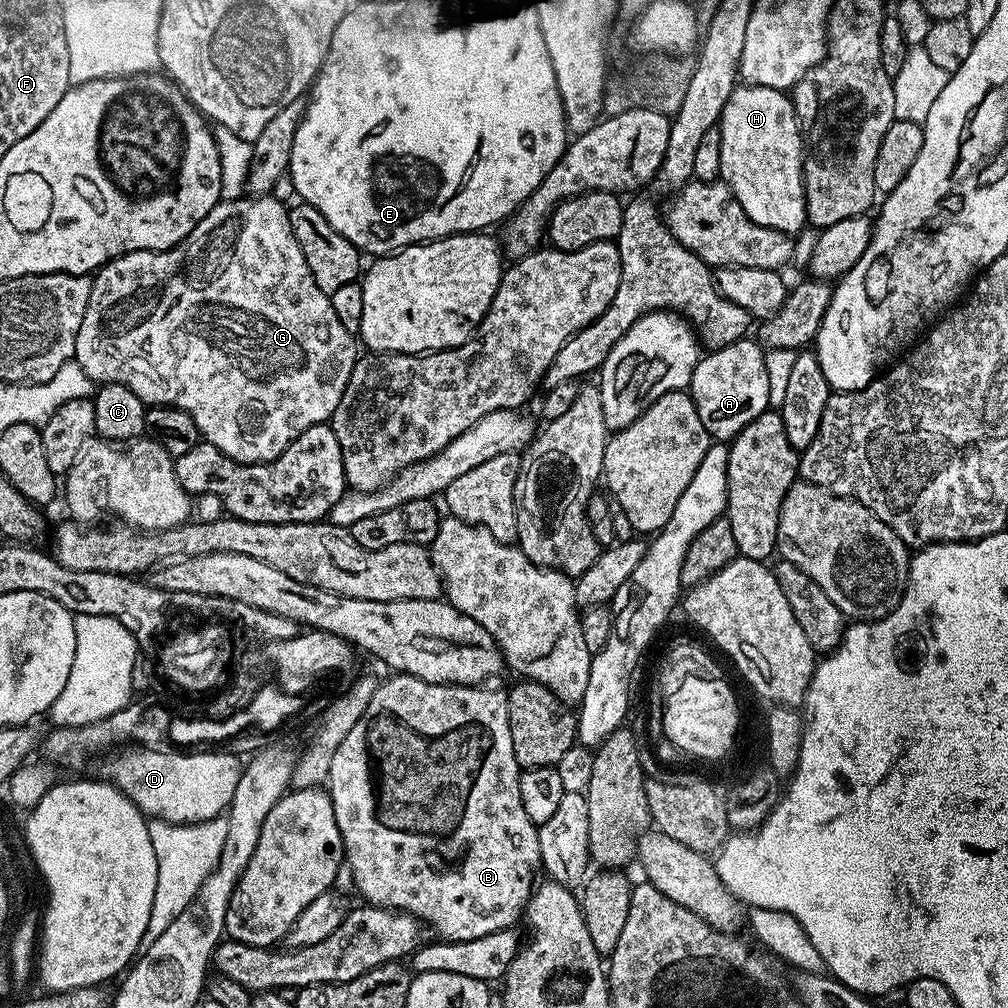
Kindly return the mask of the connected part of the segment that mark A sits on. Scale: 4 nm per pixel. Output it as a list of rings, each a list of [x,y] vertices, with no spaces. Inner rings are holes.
[[[745,338],[701,355],[696,363],[690,395],[713,441],[731,442],[758,414],[769,411],[770,378],[766,378],[764,353],[755,339]]]

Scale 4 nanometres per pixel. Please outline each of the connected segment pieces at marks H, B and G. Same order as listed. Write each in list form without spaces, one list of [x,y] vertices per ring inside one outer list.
[[[741,83],[730,94],[720,115],[718,127],[722,138],[720,180],[727,184],[732,197],[742,206],[744,213],[758,226],[770,226],[789,234],[805,231],[808,224],[804,197],[805,146],[791,95],[770,86]]]
[[[392,674],[392,675],[389,675],[389,677],[390,677],[390,678],[389,678],[389,680],[388,680],[388,681],[386,681],[386,682],[385,682],[385,684],[384,684],[384,681],[383,681],[383,682],[380,682],[380,683],[377,683],[377,686],[376,686],[376,689],[375,689],[375,690],[374,690],[374,698],[370,698],[370,706],[366,706],[366,710],[365,710],[365,711],[364,711],[364,713],[363,713],[363,714],[362,714],[362,718],[358,718],[358,722],[354,722],[354,730],[350,730],[350,734],[346,734],[346,738],[342,738],[342,746],[338,746],[338,750],[334,750],[334,762],[330,762],[330,770],[329,770],[329,771],[328,771],[328,778],[327,778],[327,781],[326,781],[326,791],[327,791],[327,794],[328,794],[328,796],[329,796],[329,797],[330,797],[330,799],[332,799],[332,809],[333,809],[333,810],[334,810],[334,818],[335,818],[335,819],[336,819],[336,825],[337,825],[337,826],[338,826],[338,830],[339,830],[339,831],[340,831],[340,833],[341,833],[341,834],[342,834],[342,842],[343,842],[343,843],[344,843],[344,855],[345,855],[345,857],[346,857],[346,868],[347,868],[347,871],[348,871],[348,868],[349,868],[349,870],[350,870],[350,871],[352,871],[352,880],[353,880],[353,882],[354,882],[354,883],[356,883],[356,888],[357,888],[357,890],[358,890],[358,891],[360,891],[360,892],[361,892],[361,894],[362,894],[362,895],[364,895],[364,896],[365,896],[365,897],[364,897],[364,898],[363,898],[363,899],[364,899],[364,900],[365,900],[365,901],[367,901],[367,903],[370,903],[370,904],[374,904],[374,905],[376,905],[376,907],[378,907],[378,908],[394,908],[394,909],[396,909],[396,911],[397,911],[397,912],[408,912],[408,913],[409,913],[409,914],[410,914],[410,915],[411,915],[411,916],[415,916],[415,917],[416,917],[416,919],[417,919],[417,920],[419,920],[419,921],[421,921],[421,922],[423,922],[423,923],[424,923],[424,924],[425,924],[425,925],[428,925],[428,926],[430,926],[430,928],[431,928],[431,924],[432,924],[432,928],[433,928],[433,930],[434,930],[434,931],[436,931],[436,932],[437,932],[437,934],[436,934],[436,936],[437,936],[437,937],[439,937],[439,939],[441,939],[441,940],[469,940],[469,939],[470,939],[470,938],[482,938],[482,934],[494,934],[494,930],[502,930],[502,929],[503,929],[503,928],[510,928],[510,927],[513,927],[513,925],[515,925],[515,924],[516,924],[516,923],[517,923],[517,922],[516,922],[516,921],[515,921],[515,920],[516,920],[516,919],[518,919],[518,918],[519,918],[519,916],[520,916],[520,919],[521,919],[521,916],[522,916],[522,913],[523,913],[523,912],[524,912],[524,911],[525,911],[525,909],[527,909],[527,907],[528,907],[528,900],[529,900],[529,898],[530,898],[530,897],[532,897],[532,893],[533,893],[533,891],[534,891],[534,881],[535,881],[535,880],[536,880],[536,879],[537,879],[537,877],[536,877],[536,878],[535,878],[535,876],[536,876],[536,868],[537,868],[537,872],[538,872],[538,869],[539,869],[539,868],[540,868],[540,867],[541,867],[541,863],[540,863],[540,834],[539,834],[539,831],[538,831],[538,828],[537,828],[537,825],[534,825],[534,824],[532,824],[532,823],[531,823],[531,822],[530,822],[530,818],[526,818],[526,809],[525,809],[525,808],[524,808],[524,807],[523,807],[523,806],[522,806],[522,794],[521,794],[521,793],[520,793],[520,773],[521,773],[521,771],[522,771],[522,769],[521,769],[521,767],[520,767],[520,763],[518,763],[518,762],[517,762],[517,760],[516,760],[516,759],[515,759],[515,758],[514,758],[514,742],[513,742],[513,741],[512,741],[512,739],[511,739],[511,738],[510,738],[510,718],[509,718],[509,717],[508,717],[508,693],[507,693],[507,691],[504,691],[504,690],[501,690],[501,692],[499,692],[499,690],[498,690],[498,689],[496,689],[496,688],[488,688],[488,687],[492,687],[492,686],[477,686],[477,685],[475,685],[475,684],[431,684],[431,683],[430,683],[430,682],[422,682],[422,681],[421,681],[421,680],[419,680],[419,679],[418,679],[418,678],[414,678],[414,677],[413,677],[413,676],[406,676],[406,675],[403,675],[403,674]]]
[[[269,194],[239,200],[221,199],[214,210],[210,210],[210,214],[206,214],[206,218],[202,218],[202,222],[198,222],[187,238],[174,248],[161,252],[128,252],[109,260],[92,280],[90,302],[82,318],[82,326],[78,326],[74,358],[97,385],[121,384],[134,390],[145,406],[177,408],[190,414],[201,437],[222,450],[222,454],[243,464],[267,464],[269,460],[281,456],[290,442],[297,440],[307,428],[331,421],[358,359],[355,343],[353,333],[338,322],[331,295],[322,291],[318,282],[314,282],[314,274],[310,274],[310,266],[306,266],[302,246],[298,246],[298,238],[294,238],[294,230],[290,226],[285,201]]]

